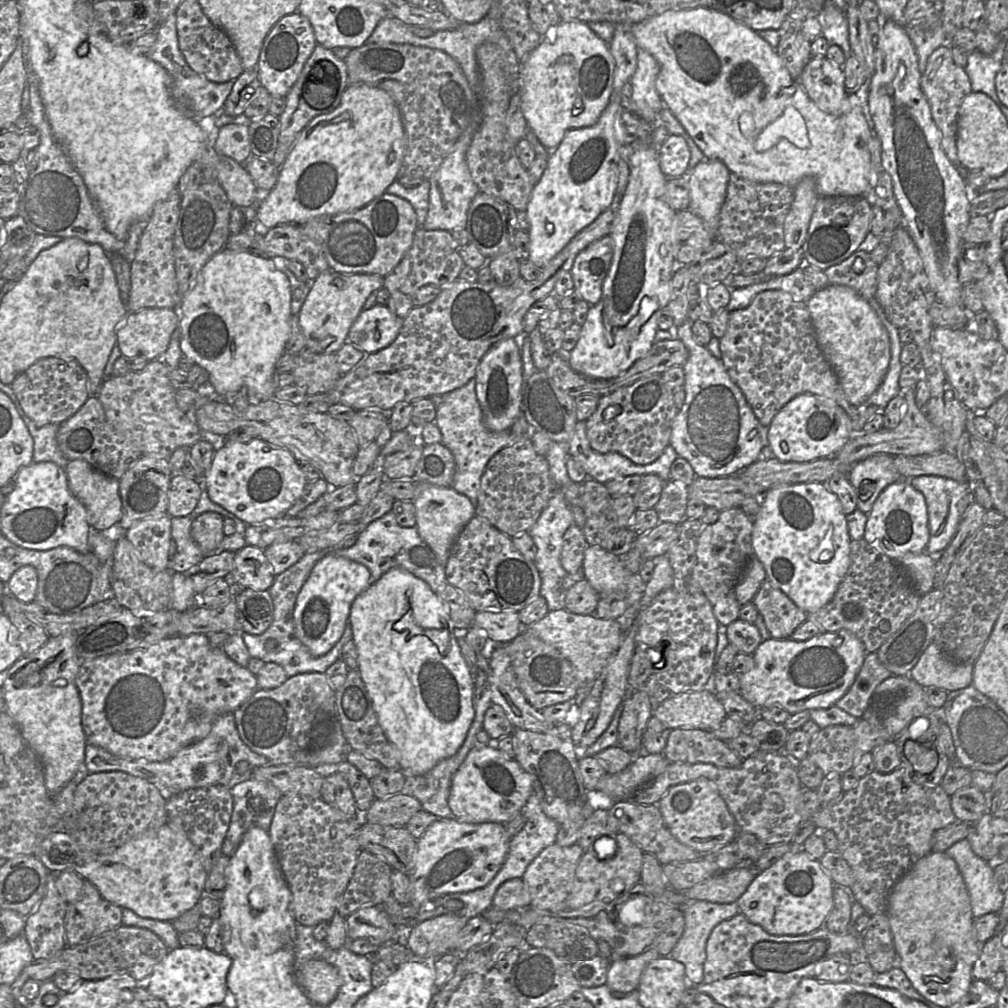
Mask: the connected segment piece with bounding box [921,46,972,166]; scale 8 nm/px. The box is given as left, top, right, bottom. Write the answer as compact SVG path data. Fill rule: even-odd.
M940 46L929 56L926 69L921 76L921 89L929 102L934 122L942 134L942 148L949 160L956 166L958 163L956 139L959 109L972 89L965 70L954 63L951 47Z

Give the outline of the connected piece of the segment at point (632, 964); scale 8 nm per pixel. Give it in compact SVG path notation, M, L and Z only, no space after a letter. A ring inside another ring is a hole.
M652 947L637 956L620 957L610 961L607 982L613 992L629 994L638 989L640 977L647 965L659 958L659 953Z

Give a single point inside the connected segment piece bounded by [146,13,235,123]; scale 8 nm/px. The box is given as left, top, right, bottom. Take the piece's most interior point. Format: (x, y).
(196, 95)

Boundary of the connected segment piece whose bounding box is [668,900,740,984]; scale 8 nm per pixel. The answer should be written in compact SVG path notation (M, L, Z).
M695 900L683 907L685 928L677 944L668 957L682 963L688 980L700 984L704 977L704 963L706 960L706 943L716 925L740 913L736 902L728 904Z

